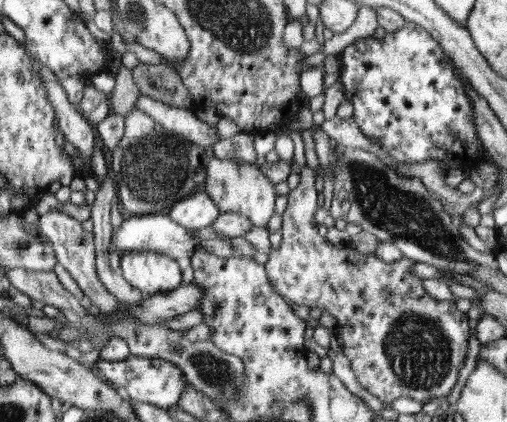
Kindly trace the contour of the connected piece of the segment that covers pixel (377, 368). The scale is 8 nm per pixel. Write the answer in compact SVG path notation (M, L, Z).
M305 168L300 176L299 186L288 195L289 203L282 217L283 240L277 251L269 252L265 265L270 284L285 300L310 309L320 308L337 320L338 333L344 343L342 351L349 359L357 381L385 405L390 405L399 397L413 399L422 405L429 399L447 397L457 381L461 363L464 365L465 362L463 359L469 339L467 317L463 315L463 325L459 325L456 303L451 300L438 301L425 292L423 279L411 273L412 262L417 261L403 256L395 263L385 263L376 253L364 255L349 249L347 265L347 253L333 251L333 245L319 235L317 223L313 219L313 213L318 209L315 187L317 173Z

